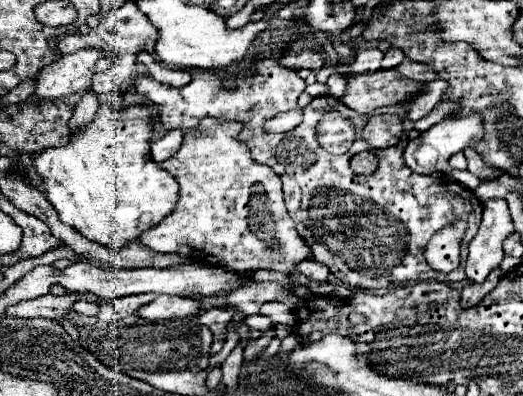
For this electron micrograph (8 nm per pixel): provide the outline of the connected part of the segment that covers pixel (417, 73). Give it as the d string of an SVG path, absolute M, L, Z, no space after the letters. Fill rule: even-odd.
M404 59L404 63L398 65L396 69L398 69L398 73L402 73L404 77L414 79L414 81L434 81L434 79L440 79L440 75L430 65L420 65L420 63L414 63L410 59Z

